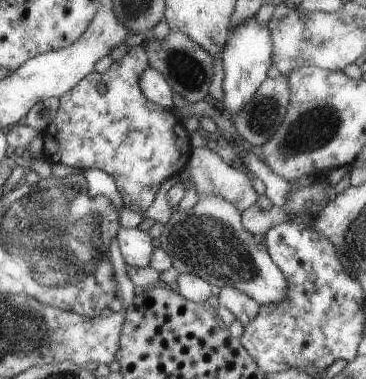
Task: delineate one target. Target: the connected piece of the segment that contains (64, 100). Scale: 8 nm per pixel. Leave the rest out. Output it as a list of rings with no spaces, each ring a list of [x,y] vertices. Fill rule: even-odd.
[[[144,43],[132,44],[129,50],[119,60],[113,61],[105,72],[91,71],[86,74],[73,88],[58,98],[59,105],[56,113],[51,122],[40,132],[43,139],[42,154],[47,163],[57,162],[81,171],[97,168],[105,172],[107,176],[113,178],[116,190],[121,196],[122,206],[138,213],[145,212],[145,209],[149,208],[163,180],[180,173],[187,164],[192,149],[189,133],[183,127],[181,119],[171,110],[149,102],[137,84],[139,74],[148,66],[144,47]],[[99,84],[105,88],[103,92],[97,90]]]

